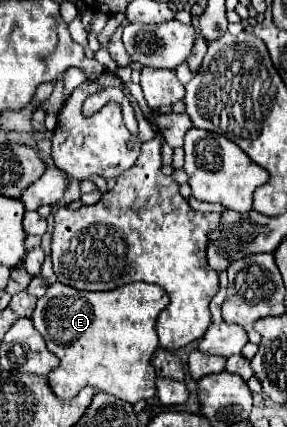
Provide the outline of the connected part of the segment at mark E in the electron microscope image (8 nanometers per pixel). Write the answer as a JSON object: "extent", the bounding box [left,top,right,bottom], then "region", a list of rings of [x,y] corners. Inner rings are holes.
{"extent":[32,282,170,404],"region":[[[62,282],[48,286],[48,292],[42,298],[38,298],[32,322],[36,330],[44,336],[48,350],[60,358],[58,368],[54,368],[48,374],[52,392],[58,398],[74,398],[80,392],[80,388],[92,386],[130,404],[152,398],[156,394],[156,370],[152,370],[152,354],[158,350],[156,318],[168,306],[168,302],[170,298],[162,286],[146,282],[124,284],[110,292],[82,292]]]}

